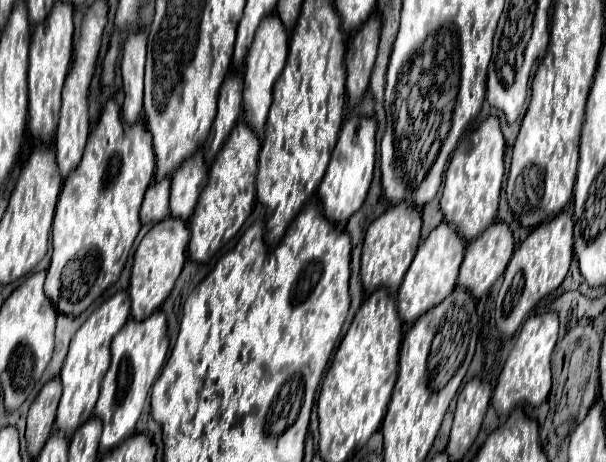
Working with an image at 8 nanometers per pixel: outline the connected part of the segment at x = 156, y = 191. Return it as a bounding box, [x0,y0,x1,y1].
[140,178,170,224]

